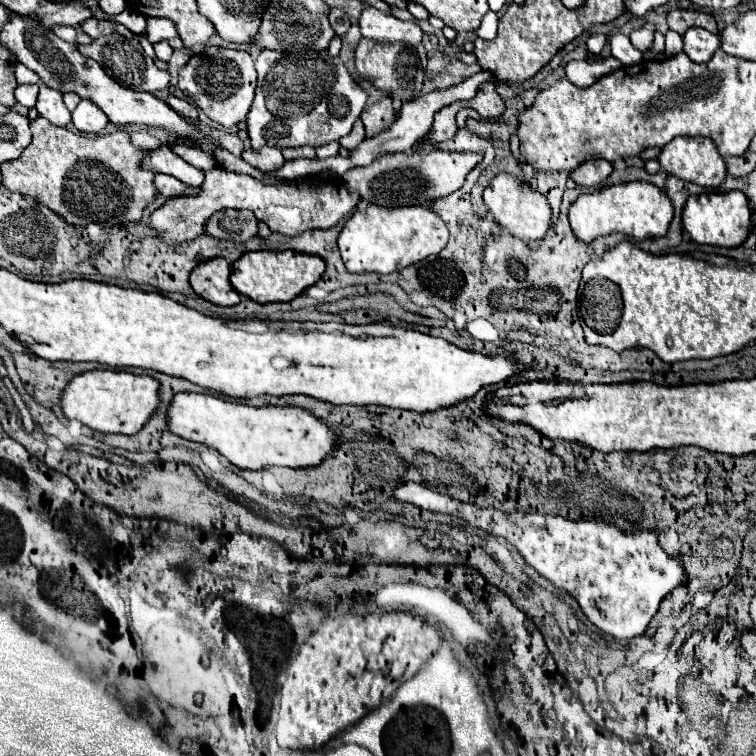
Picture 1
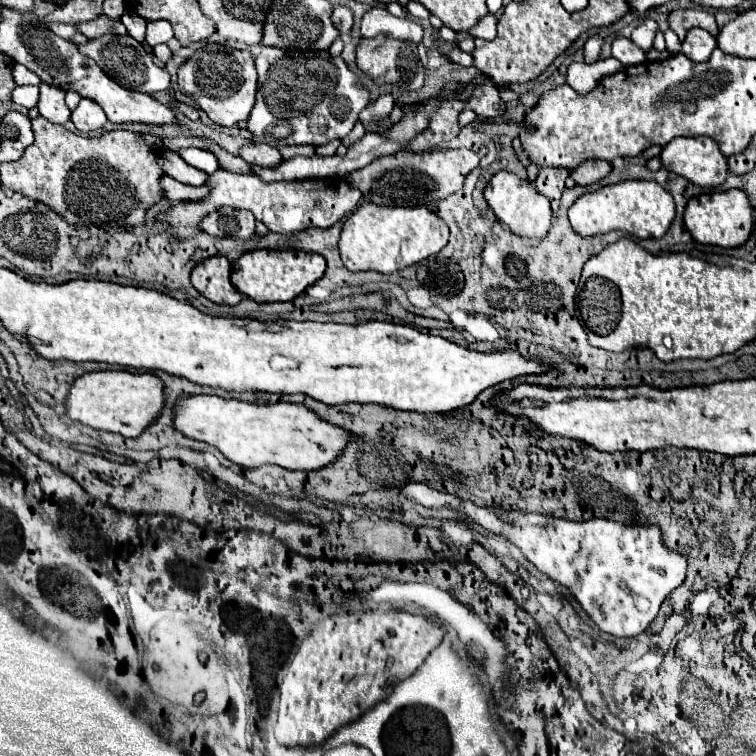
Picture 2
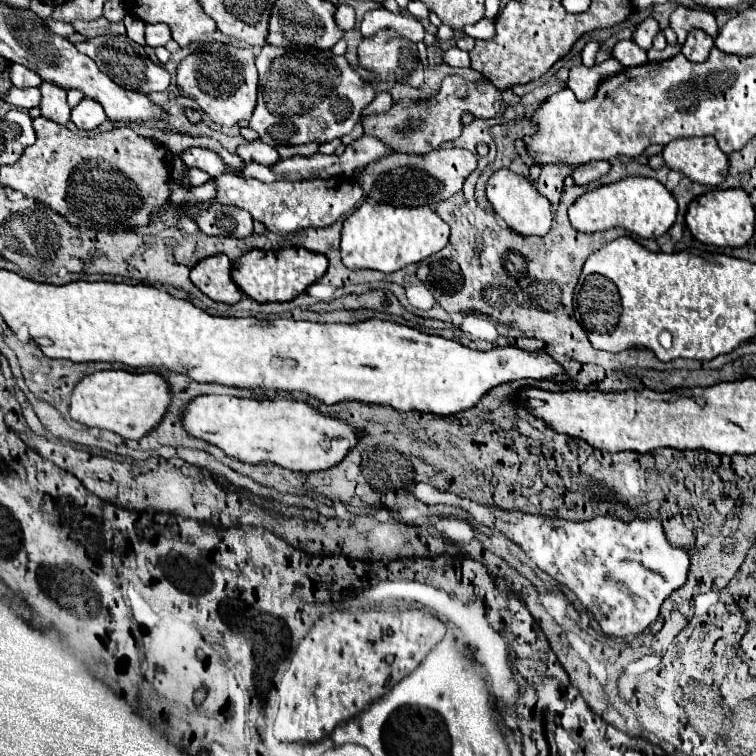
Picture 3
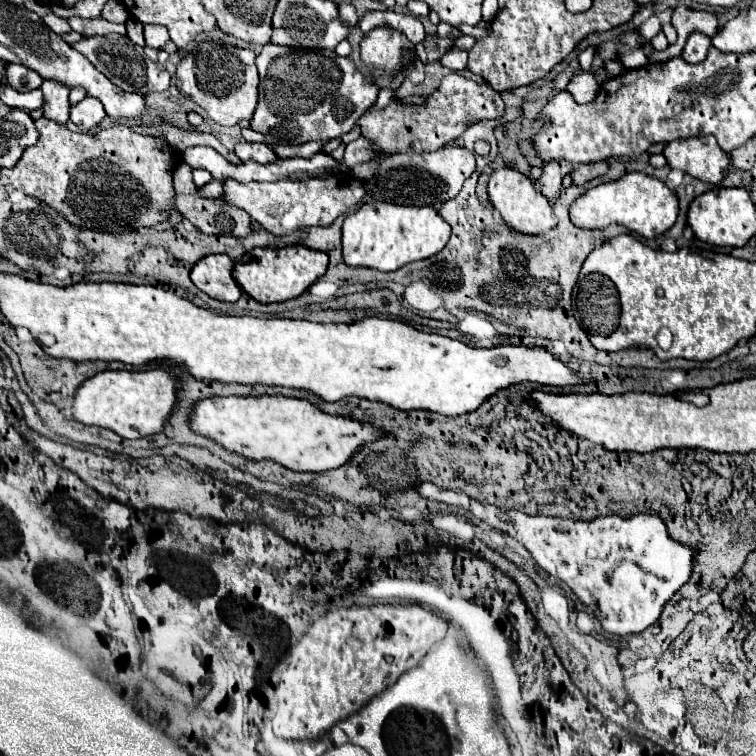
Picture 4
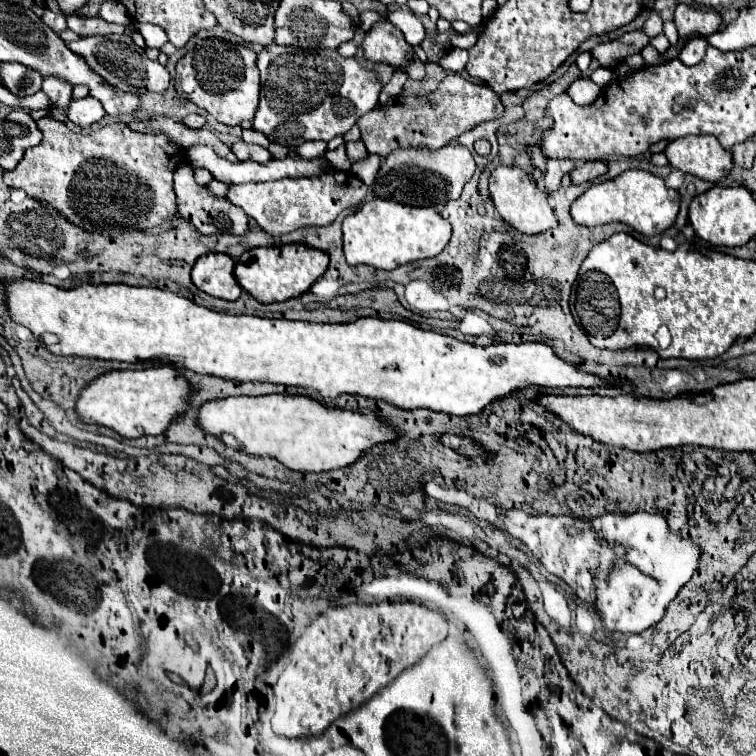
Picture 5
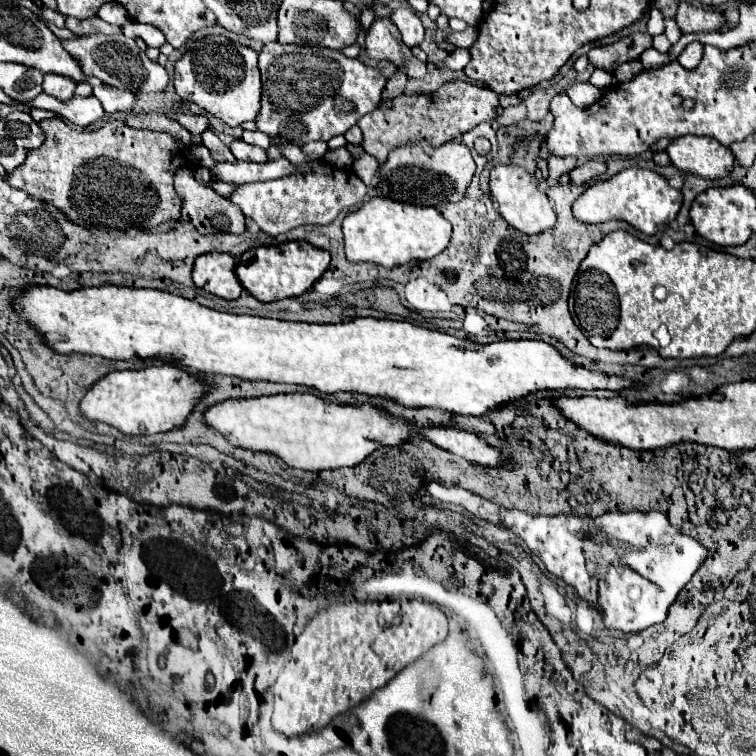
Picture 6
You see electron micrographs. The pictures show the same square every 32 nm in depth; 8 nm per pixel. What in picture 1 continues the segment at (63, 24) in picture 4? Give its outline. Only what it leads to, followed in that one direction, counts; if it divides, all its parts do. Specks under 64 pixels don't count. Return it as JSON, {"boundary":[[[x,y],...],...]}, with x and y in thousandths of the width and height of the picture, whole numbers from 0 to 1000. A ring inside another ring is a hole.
{"boundary":[[[74,34],[74,37],[69,37],[69,42],[77,50],[82,50],[82,53],[87,53],[93,58],[101,58],[101,37],[98,34]]]}

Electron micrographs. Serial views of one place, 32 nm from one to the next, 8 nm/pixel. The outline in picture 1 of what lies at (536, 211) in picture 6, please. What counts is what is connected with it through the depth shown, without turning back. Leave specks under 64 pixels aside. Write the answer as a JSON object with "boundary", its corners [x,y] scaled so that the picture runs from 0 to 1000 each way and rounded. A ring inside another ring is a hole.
{"boundary":[[[661,228],[659,233],[653,233],[651,241],[646,243],[646,249],[640,251],[640,267],[643,267],[646,278],[653,283],[653,291],[685,315],[712,317],[712,315],[720,315],[728,302],[730,278],[728,278],[725,265],[714,254],[709,254],[698,241],[693,241],[677,230]]]}

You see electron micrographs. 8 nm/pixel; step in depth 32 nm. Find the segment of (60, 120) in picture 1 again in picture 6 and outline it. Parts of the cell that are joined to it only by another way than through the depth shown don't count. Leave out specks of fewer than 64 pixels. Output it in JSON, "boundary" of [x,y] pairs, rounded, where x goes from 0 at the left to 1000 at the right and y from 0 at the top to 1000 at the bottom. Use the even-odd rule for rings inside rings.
{"boundary":[[[79,98],[58,101],[58,122],[74,127],[77,132],[93,132],[98,127],[98,119],[101,119],[101,108],[90,101],[79,101]]]}

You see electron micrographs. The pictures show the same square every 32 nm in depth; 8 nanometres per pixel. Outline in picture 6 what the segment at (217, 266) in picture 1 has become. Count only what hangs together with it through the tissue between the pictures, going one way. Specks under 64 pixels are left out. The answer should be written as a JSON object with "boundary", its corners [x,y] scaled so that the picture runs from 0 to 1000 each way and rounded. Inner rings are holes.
{"boundary":[[[275,333],[259,341],[254,368],[262,381],[270,381],[291,394],[310,397],[320,386],[310,354],[312,344],[307,339],[294,333]]]}

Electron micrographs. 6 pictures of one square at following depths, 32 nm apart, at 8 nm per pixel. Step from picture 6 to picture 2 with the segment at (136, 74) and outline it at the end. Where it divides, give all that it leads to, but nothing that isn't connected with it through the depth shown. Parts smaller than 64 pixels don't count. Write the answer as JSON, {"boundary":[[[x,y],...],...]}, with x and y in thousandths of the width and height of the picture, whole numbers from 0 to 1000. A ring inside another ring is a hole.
{"boundary":[[[140,45],[140,48],[124,50],[114,58],[106,58],[103,66],[108,71],[119,74],[135,90],[135,95],[148,101],[148,106],[153,106],[159,114],[164,114],[169,119],[201,124],[201,122],[209,122],[209,119],[222,119],[222,114],[225,114],[225,98],[217,90],[209,90],[201,82],[201,74],[190,66],[190,61],[172,48]]]}

